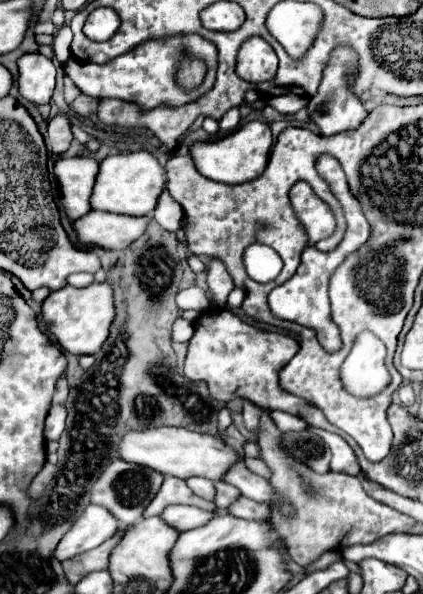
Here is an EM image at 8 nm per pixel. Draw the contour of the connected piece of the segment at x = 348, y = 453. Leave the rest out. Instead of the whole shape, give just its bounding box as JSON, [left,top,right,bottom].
[316,430,360,474]

